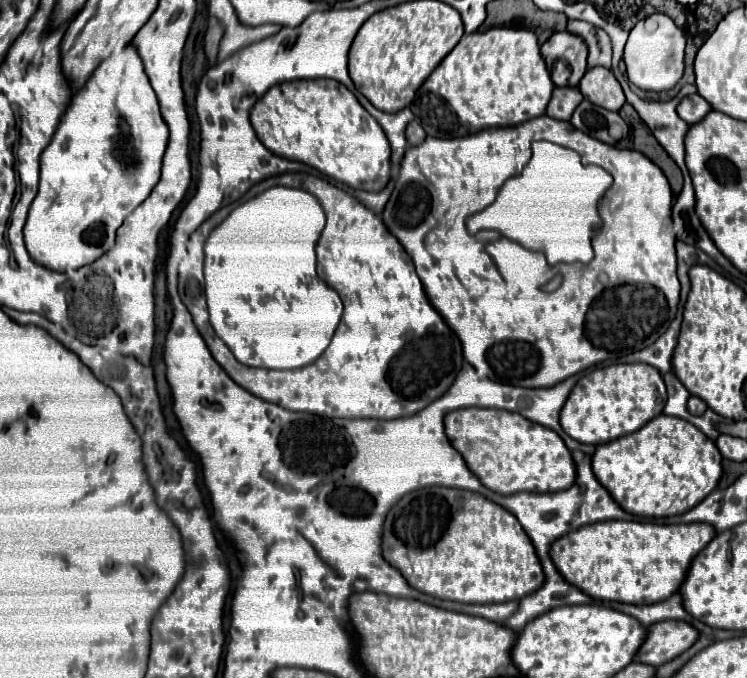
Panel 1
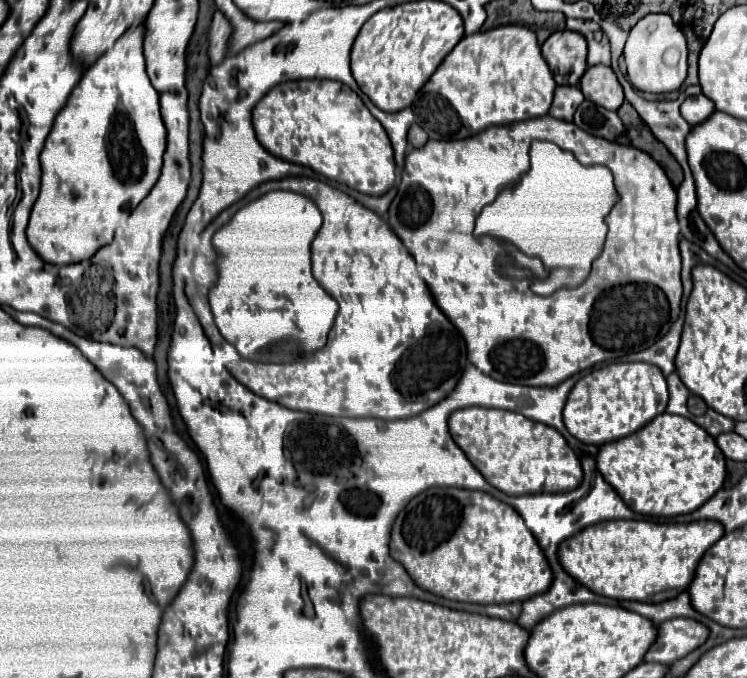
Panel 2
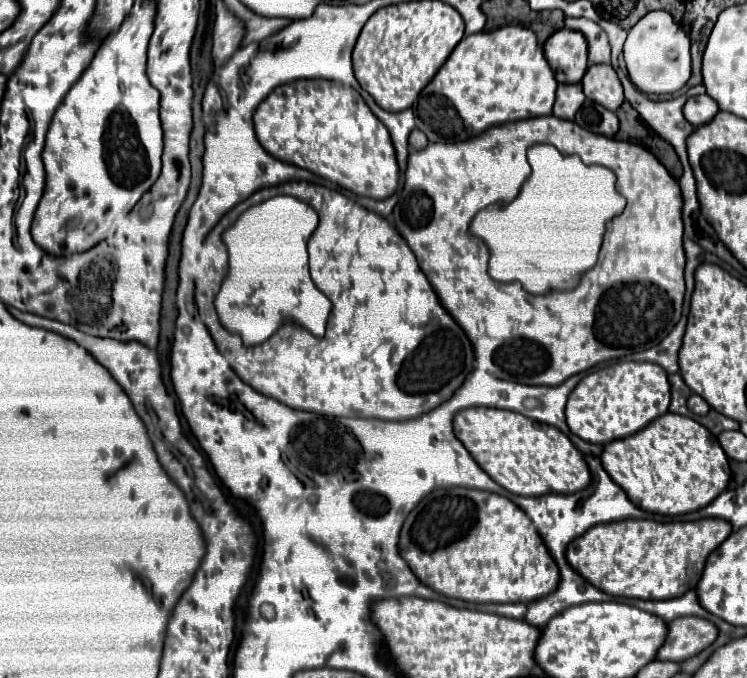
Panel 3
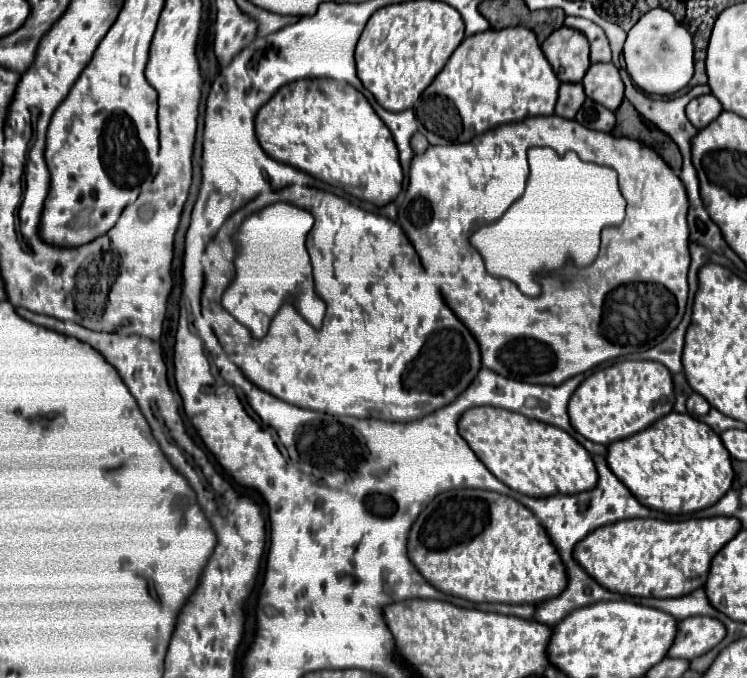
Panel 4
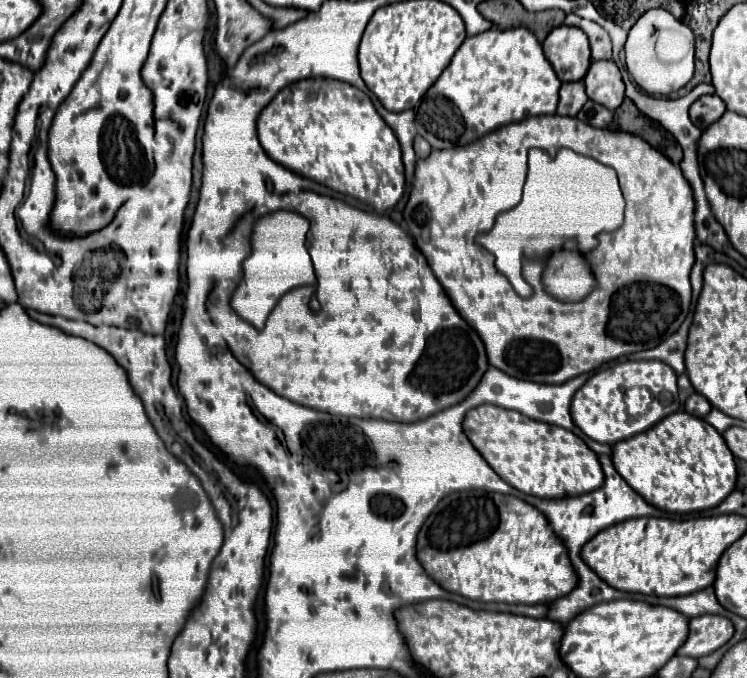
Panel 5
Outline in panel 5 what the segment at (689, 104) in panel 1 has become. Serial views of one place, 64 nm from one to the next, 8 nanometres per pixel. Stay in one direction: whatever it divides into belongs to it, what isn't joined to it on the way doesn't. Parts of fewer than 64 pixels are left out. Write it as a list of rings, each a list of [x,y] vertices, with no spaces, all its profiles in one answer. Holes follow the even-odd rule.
[[[714,94],[714,96],[700,96],[692,106],[690,106],[690,120],[700,128],[708,128],[708,124],[716,122],[722,112],[726,110],[726,104]]]

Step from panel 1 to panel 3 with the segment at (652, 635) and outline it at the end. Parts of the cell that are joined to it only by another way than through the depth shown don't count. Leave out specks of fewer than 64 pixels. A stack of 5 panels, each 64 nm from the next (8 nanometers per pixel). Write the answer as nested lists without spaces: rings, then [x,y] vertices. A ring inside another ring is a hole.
[[[684,616],[668,622],[668,634],[662,648],[656,654],[656,660],[682,662],[706,646],[710,646],[718,636],[714,624],[704,618]]]

